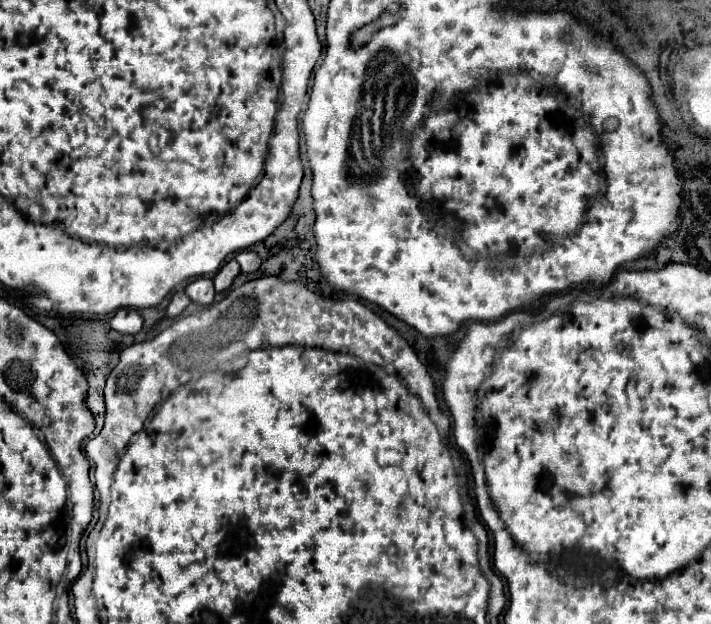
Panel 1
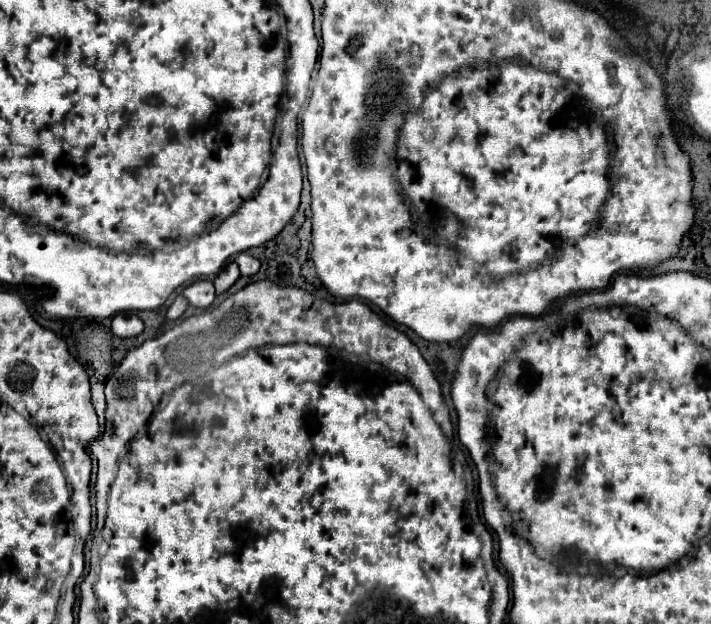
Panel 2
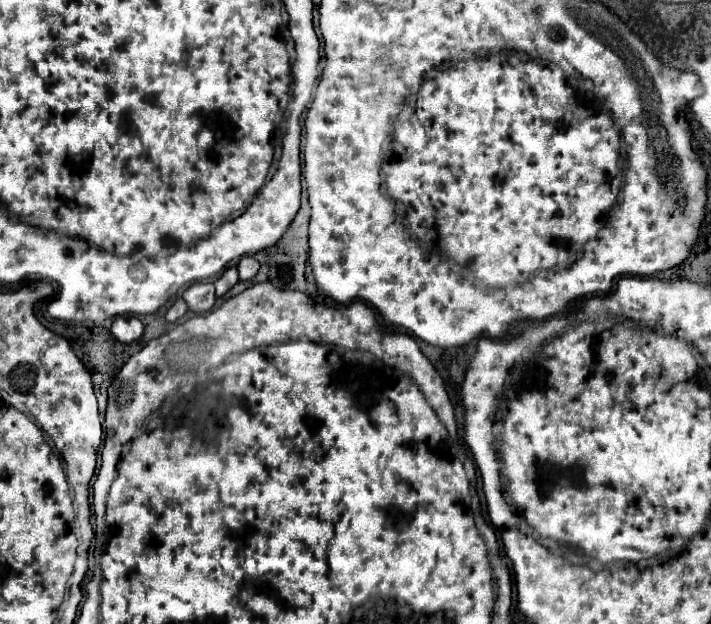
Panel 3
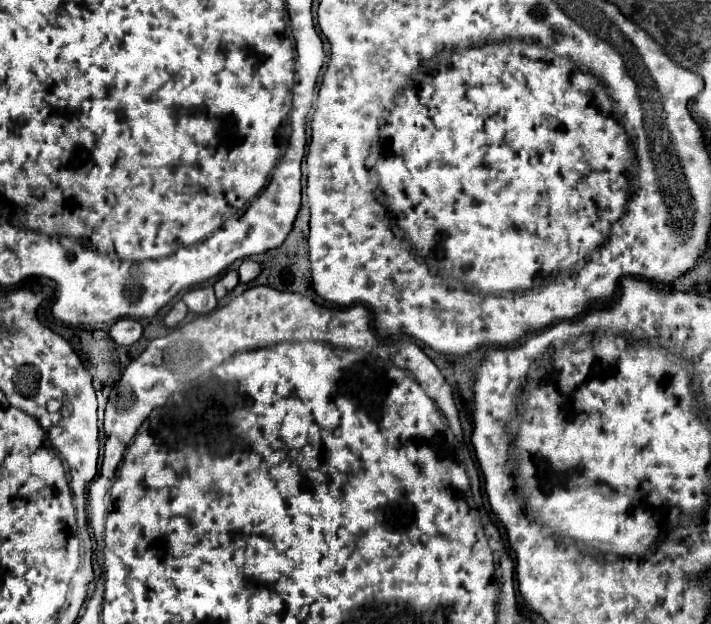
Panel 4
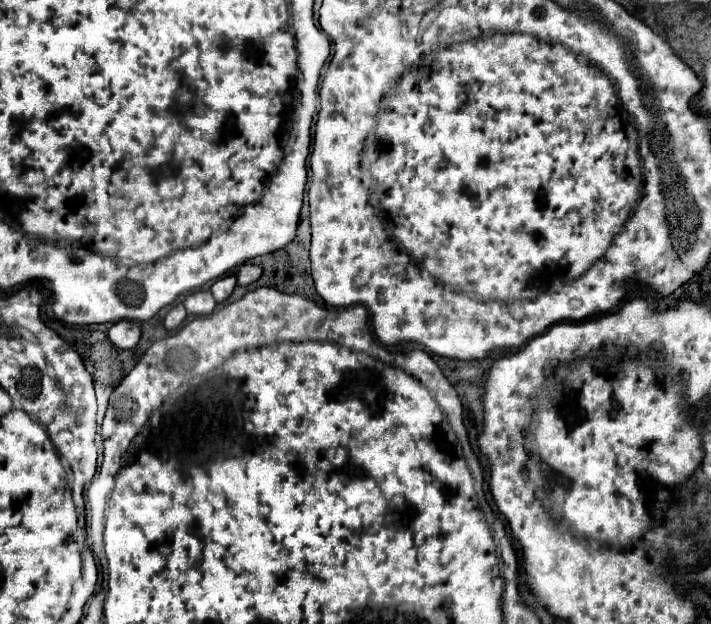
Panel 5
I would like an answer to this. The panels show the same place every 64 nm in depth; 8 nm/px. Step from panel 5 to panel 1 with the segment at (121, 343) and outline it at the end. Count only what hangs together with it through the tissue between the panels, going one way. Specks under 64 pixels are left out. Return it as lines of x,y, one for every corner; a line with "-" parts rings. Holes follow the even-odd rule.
122,308
120,312
114,314
114,318
110,320
110,326
120,334
138,334
142,328
142,316
136,310

